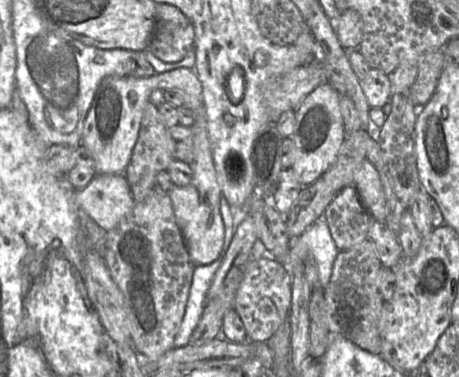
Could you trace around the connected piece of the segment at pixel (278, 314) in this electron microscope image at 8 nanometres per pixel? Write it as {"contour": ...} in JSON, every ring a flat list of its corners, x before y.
{"contour":[[270,256,252,259,245,265,233,308,239,315,248,337,253,343,265,343,288,319,292,302,292,278,288,266]]}

